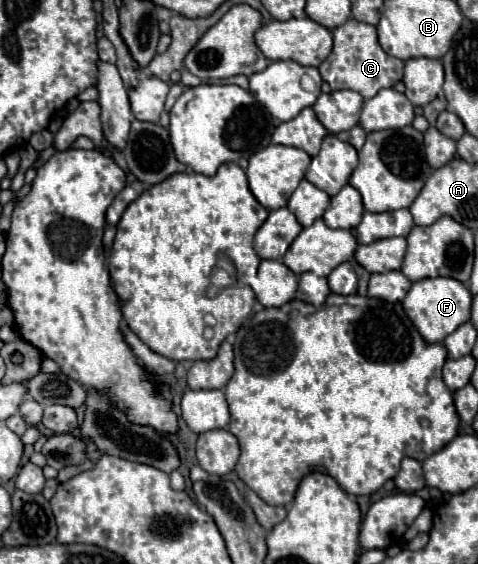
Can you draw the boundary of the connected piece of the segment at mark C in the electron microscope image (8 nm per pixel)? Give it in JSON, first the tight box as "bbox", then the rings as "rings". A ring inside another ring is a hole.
{"bbox":[319,19,403,99],"rings":[[[349,19],[341,27],[333,29],[333,51],[331,55],[319,65],[319,73],[323,81],[331,85],[331,89],[351,89],[361,93],[365,99],[371,99],[377,95],[379,89],[393,87],[403,77],[403,61],[399,61],[393,55],[387,55],[379,41],[377,41],[377,29],[369,23],[361,23],[357,19]]]}

